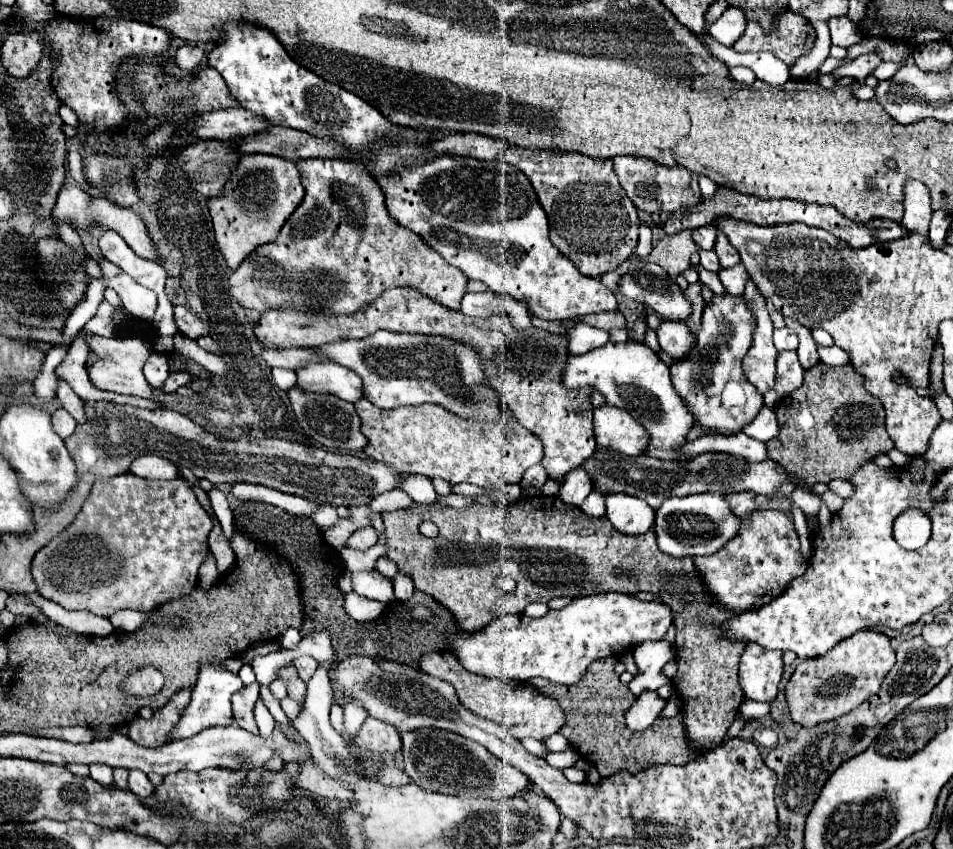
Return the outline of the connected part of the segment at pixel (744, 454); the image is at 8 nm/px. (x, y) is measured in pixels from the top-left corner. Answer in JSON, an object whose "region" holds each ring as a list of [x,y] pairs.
{"region":[[[704,432],[698,440],[684,446],[686,454],[704,454],[704,452],[724,452],[732,454],[736,458],[744,458],[748,462],[762,462],[768,460],[766,444],[760,440],[754,440],[746,436],[744,432],[736,434],[716,434],[716,432]]]}

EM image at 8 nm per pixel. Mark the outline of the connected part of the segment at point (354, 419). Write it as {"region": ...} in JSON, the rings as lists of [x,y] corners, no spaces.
{"region":[[[292,386],[288,390],[288,400],[292,404],[292,410],[296,414],[296,420],[306,436],[316,440],[318,444],[330,448],[330,450],[364,450],[366,438],[360,432],[360,418],[354,410],[354,404],[344,402],[332,394],[316,394],[306,392],[298,386]]]}

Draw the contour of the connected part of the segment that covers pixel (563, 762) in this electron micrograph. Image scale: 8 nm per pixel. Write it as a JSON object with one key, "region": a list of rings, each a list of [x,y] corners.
{"region":[[[568,748],[568,750],[564,750],[564,752],[550,752],[545,759],[556,760],[556,768],[558,768],[558,770],[564,770],[564,768],[572,766],[578,758],[580,758],[578,752],[574,752],[572,748]]]}

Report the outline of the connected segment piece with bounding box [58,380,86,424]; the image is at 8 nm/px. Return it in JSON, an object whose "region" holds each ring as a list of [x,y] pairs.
{"region":[[[64,380],[58,382],[58,394],[60,394],[60,404],[62,404],[62,408],[64,408],[78,424],[84,424],[84,422],[86,422],[84,402],[74,394],[74,390],[72,390]]]}

